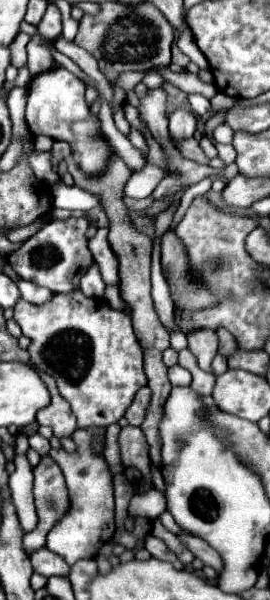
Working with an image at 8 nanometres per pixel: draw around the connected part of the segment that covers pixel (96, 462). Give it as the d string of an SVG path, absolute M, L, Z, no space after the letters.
M86 427L76 429L72 433L72 441L76 443L76 451L68 453L66 449L52 449L50 457L60 465L68 495L70 495L70 509L66 515L50 529L46 537L46 547L60 555L68 565L74 565L80 559L92 559L98 553L98 547L108 543L114 535L114 487L112 487L112 471L104 453L96 453L94 443L106 441L104 427Z

